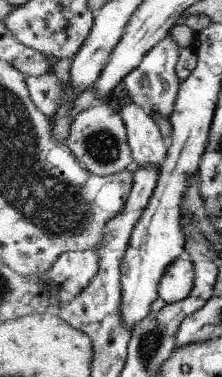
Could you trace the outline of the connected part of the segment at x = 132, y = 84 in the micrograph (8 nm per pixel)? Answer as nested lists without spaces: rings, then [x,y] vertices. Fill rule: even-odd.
[[[172,36],[150,51],[142,62],[142,66],[125,80],[127,90],[134,103],[143,106],[150,114],[156,113],[161,118],[171,120],[183,83],[177,70],[182,53],[182,45]]]

